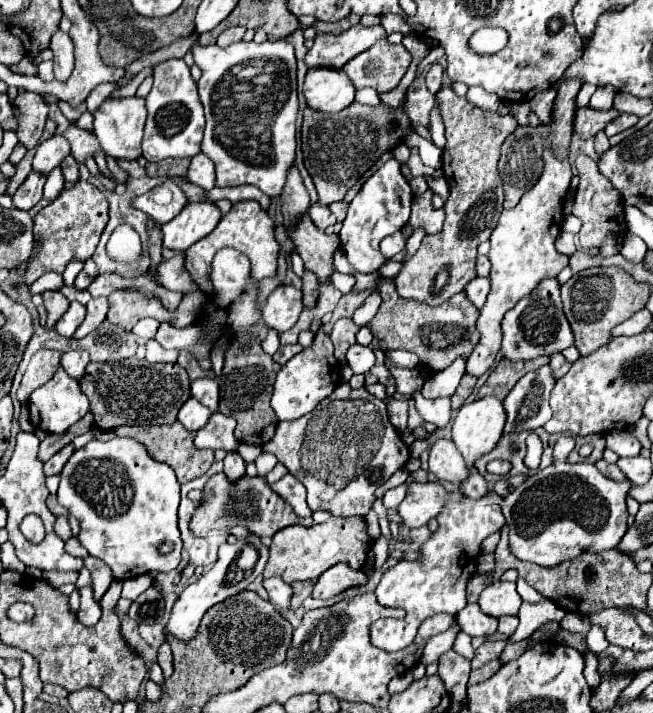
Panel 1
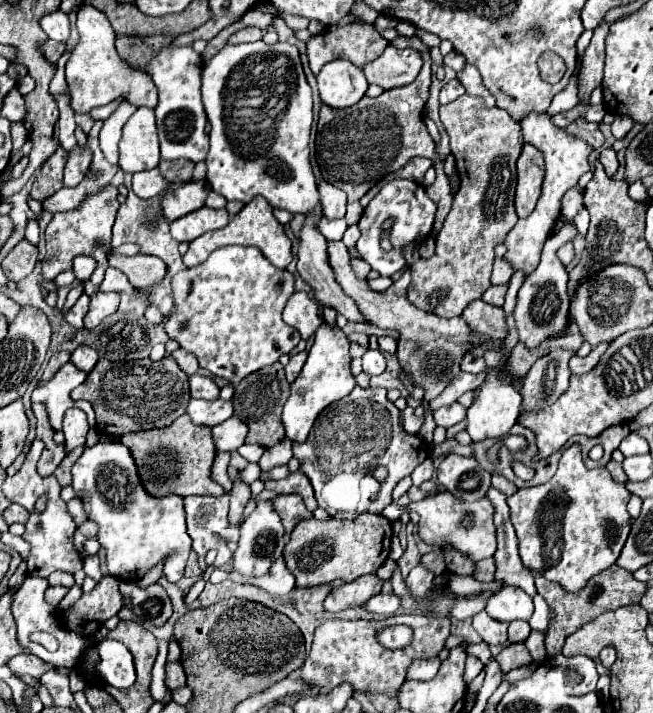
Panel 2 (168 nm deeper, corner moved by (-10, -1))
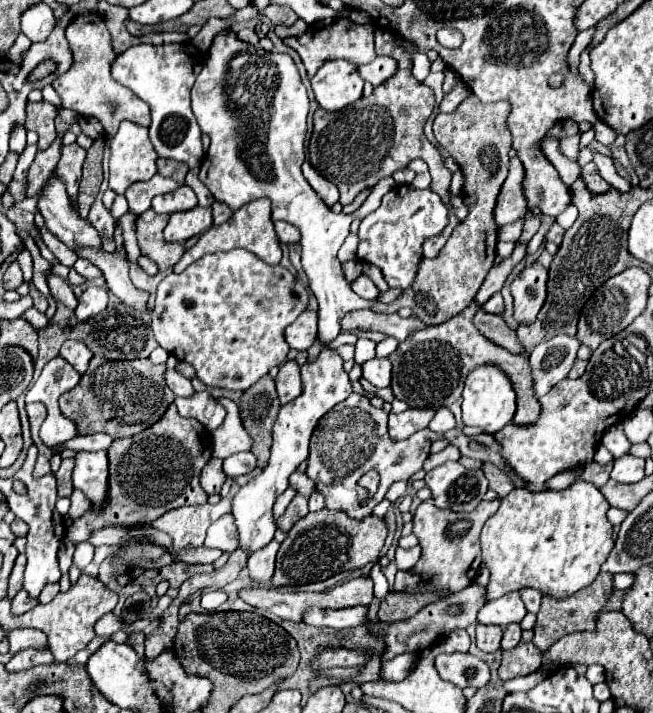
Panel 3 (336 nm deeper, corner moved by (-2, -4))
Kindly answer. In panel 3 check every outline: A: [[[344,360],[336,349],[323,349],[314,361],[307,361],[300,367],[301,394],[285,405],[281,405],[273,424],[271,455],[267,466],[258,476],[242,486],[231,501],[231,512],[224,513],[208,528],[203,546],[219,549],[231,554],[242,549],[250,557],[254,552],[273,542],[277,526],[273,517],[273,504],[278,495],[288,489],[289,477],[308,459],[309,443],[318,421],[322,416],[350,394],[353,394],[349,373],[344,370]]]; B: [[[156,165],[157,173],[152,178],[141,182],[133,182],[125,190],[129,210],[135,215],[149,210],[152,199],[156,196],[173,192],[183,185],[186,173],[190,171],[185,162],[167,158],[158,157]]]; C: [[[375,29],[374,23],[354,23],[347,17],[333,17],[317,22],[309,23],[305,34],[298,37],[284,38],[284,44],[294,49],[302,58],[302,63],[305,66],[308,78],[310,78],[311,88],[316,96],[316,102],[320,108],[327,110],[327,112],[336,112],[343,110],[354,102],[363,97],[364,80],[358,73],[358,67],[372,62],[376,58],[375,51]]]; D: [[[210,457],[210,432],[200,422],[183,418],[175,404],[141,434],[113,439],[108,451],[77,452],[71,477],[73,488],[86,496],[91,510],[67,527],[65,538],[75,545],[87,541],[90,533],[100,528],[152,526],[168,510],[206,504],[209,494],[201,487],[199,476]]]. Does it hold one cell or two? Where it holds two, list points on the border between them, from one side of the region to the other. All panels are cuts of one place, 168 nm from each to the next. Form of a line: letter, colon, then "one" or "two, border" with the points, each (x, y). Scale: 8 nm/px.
A: two, border (231, 511), (238, 534), (238, 548)
B: two, border (156, 173), (171, 177), (181, 184)
C: two, border (357, 67), (345, 59), (329, 59), (313, 74), (311, 79)
D: two, border (108, 451), (108, 500), (101, 510), (95, 511), (91, 509)

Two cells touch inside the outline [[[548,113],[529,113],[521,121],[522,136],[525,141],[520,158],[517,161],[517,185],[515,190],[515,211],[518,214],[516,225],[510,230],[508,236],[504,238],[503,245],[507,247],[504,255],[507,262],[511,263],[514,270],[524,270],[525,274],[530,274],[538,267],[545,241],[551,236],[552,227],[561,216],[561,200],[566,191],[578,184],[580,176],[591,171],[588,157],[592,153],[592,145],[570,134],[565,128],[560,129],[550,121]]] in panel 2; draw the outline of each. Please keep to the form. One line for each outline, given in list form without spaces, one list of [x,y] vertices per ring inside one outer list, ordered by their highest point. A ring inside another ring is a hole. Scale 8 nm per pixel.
[[[529,113],[521,121],[525,143],[537,147],[539,151],[542,151],[545,159],[545,177],[541,197],[536,207],[526,218],[518,219],[503,242],[503,245],[507,247],[504,258],[511,263],[514,270],[524,270],[526,275],[532,273],[540,263],[545,241],[551,236],[552,227],[561,216],[562,197],[565,196],[566,191],[578,184],[581,175],[591,171],[588,157],[593,151],[592,145],[577,135],[568,133],[565,128],[556,127],[550,118],[548,113]]]
[[[525,143],[517,161],[517,185],[515,190],[515,211],[518,218],[532,213],[541,197],[545,177],[545,159],[537,147]]]

